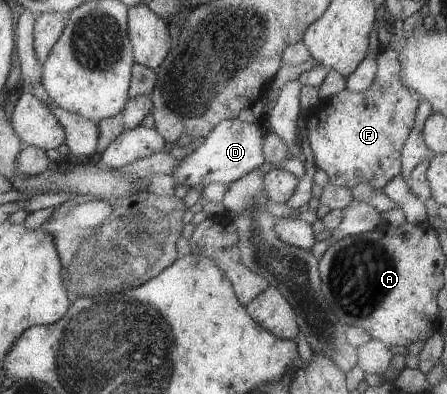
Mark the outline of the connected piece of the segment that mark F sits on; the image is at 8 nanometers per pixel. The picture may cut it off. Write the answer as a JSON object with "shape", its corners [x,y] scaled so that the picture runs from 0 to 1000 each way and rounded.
{"shape":[[[877,117],[852,119],[843,142],[841,188],[821,228],[790,236],[776,223],[736,246],[727,264],[687,279],[682,330],[687,360],[700,391],[707,429],[718,429],[736,452],[738,467],[765,477],[790,477],[803,462],[817,462],[834,477],[857,480],[857,472],[893,444],[897,431],[897,386],[928,307],[935,246],[917,228],[902,223],[893,208],[893,142]]]}

